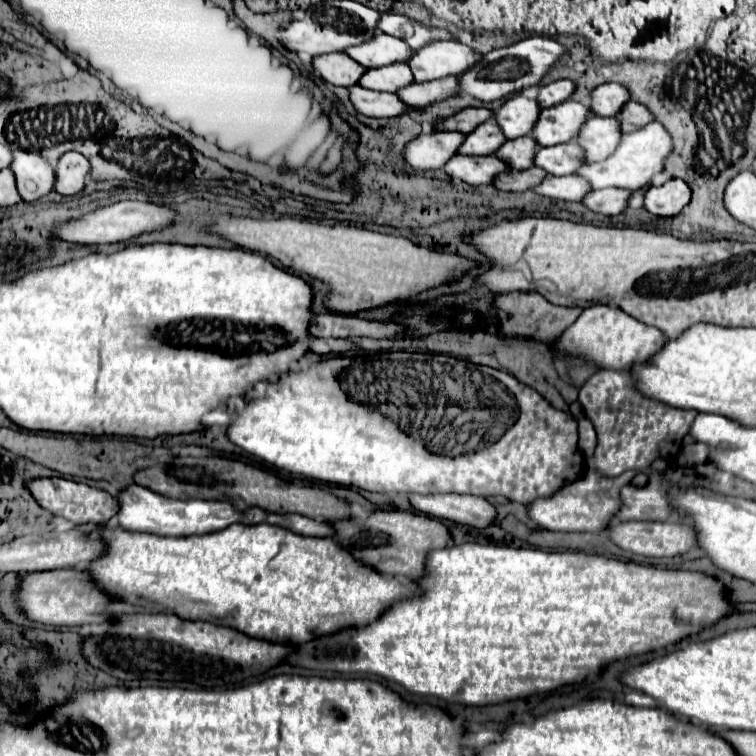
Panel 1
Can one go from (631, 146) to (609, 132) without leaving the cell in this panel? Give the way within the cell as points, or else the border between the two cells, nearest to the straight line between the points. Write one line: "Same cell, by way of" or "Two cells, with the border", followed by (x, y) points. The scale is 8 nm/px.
Two cells, with the border (588, 163), (608, 160), (608, 157), (611, 157), (615, 153), (615, 150), (619, 148), (620, 141), (623, 140), (623, 136), (625, 135), (625, 133)

